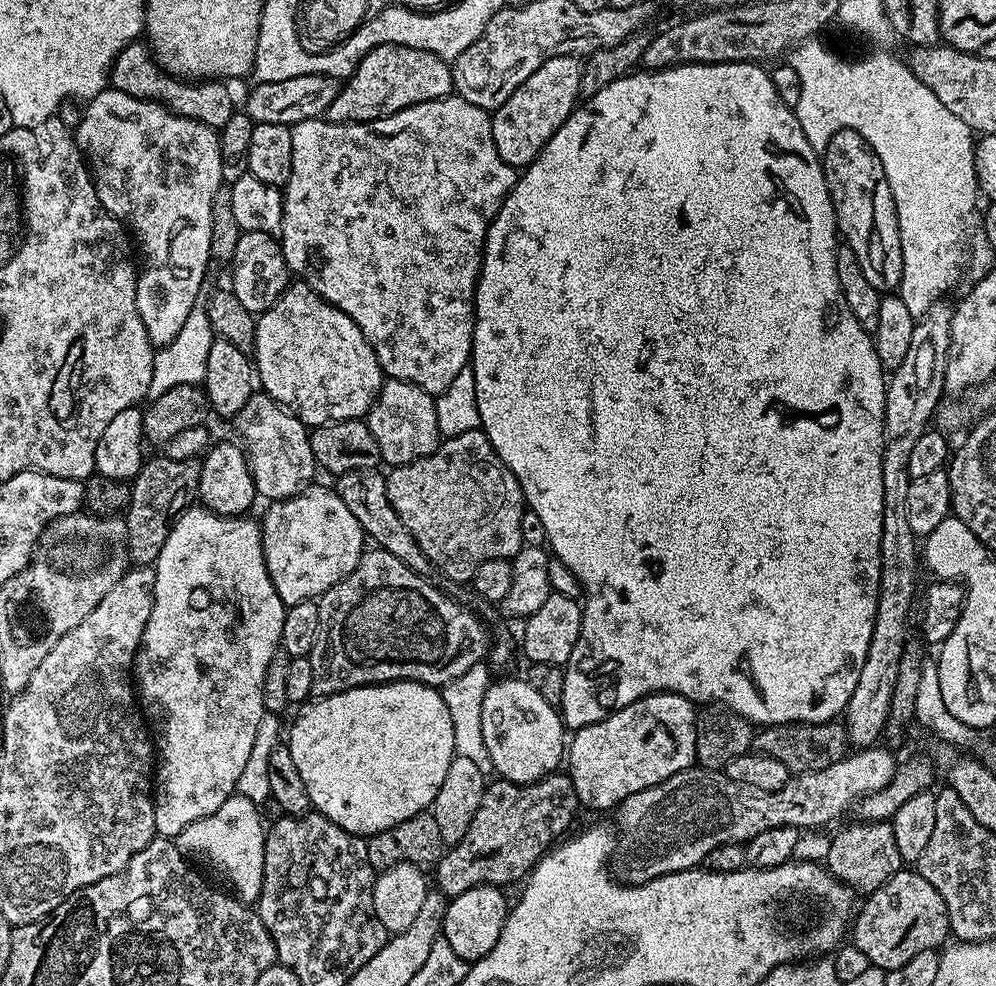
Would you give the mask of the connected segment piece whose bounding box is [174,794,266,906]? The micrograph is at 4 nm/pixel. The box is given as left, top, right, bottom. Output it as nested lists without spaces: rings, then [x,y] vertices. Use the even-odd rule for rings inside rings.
[[[234,794],[226,798],[226,802],[222,802],[222,806],[214,810],[214,814],[206,814],[206,818],[190,822],[186,830],[174,837],[175,846],[183,856],[197,865],[205,864],[206,867],[220,872],[221,878],[232,884],[231,891],[236,899],[249,906],[259,901],[264,881],[266,824],[265,821],[260,821],[260,811],[258,805],[250,798]]]

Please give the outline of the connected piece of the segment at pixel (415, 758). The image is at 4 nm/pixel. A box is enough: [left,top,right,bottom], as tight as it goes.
[286,680,456,837]

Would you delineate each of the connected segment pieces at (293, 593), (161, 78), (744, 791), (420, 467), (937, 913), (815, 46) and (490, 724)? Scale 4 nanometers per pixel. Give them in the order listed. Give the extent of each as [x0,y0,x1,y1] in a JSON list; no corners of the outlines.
[[259,487,366,606],[110,43,238,129],[615,747,897,884],[387,427,526,581],[850,870,949,970],[786,38,978,318],[482,678,566,784]]

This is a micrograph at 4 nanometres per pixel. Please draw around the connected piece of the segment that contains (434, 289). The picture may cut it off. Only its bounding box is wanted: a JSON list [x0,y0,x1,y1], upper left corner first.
[278,94,518,398]

